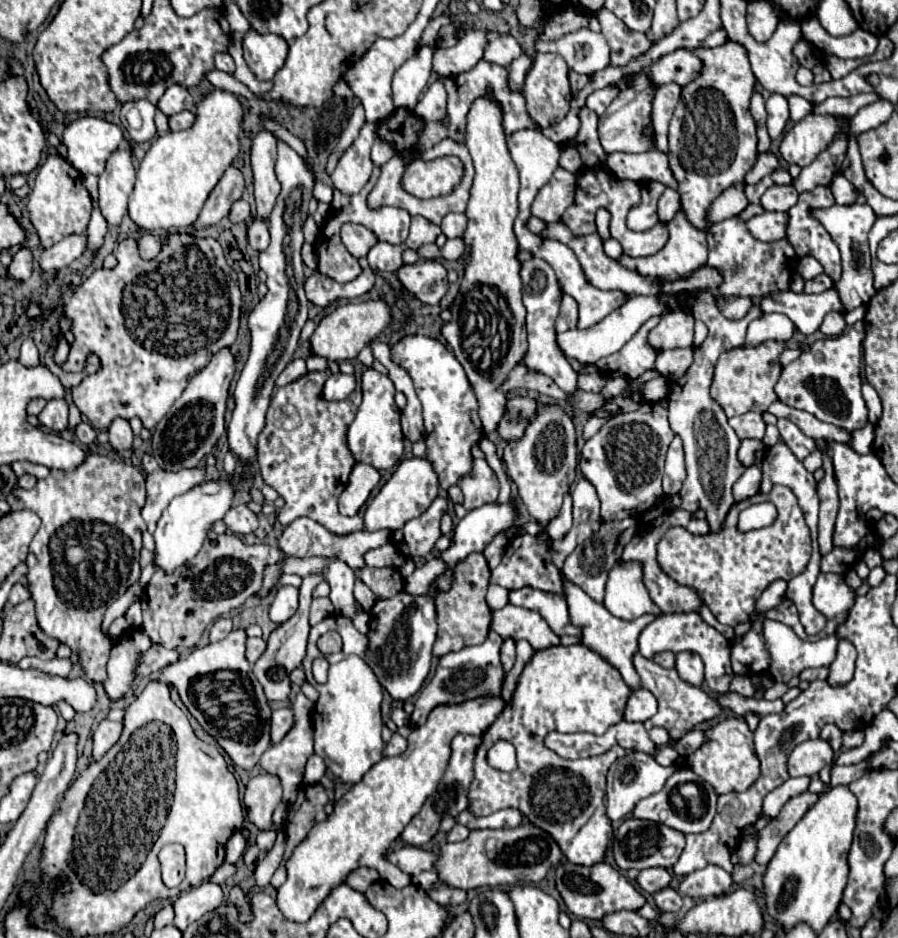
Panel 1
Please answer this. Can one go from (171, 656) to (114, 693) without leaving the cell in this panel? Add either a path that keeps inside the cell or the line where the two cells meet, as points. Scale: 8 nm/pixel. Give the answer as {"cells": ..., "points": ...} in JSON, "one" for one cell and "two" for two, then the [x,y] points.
{"cells":"two","points":[[137,680],[136,676],[134,676],[134,668],[136,662],[138,662],[138,654],[147,651],[154,644]]}

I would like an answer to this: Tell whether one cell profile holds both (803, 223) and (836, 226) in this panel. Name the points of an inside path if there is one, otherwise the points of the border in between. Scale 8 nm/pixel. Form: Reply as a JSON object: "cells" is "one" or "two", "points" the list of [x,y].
{"cells":"two","points":[[834,282],[837,282],[842,275],[840,251],[825,227],[811,217],[811,211],[814,208],[827,208],[836,204]]}

